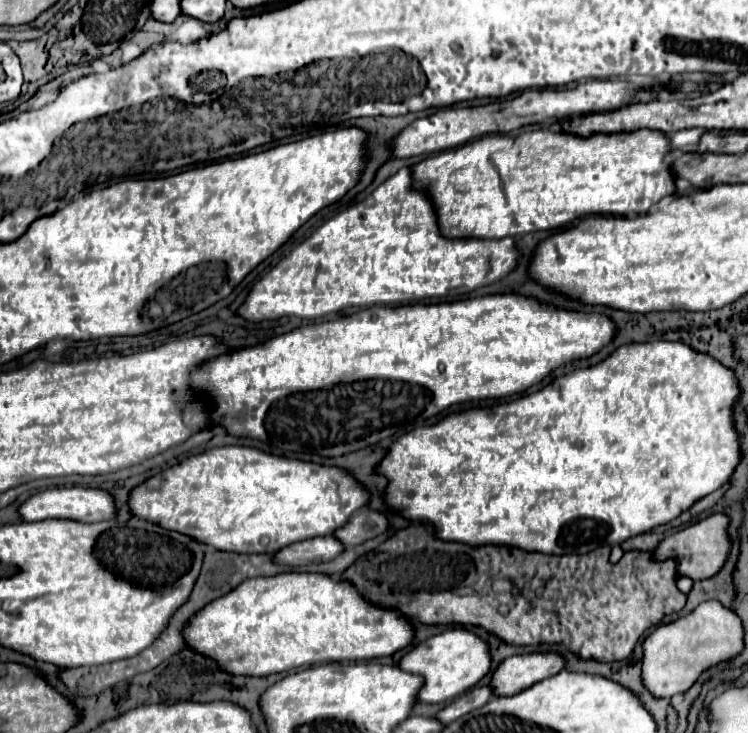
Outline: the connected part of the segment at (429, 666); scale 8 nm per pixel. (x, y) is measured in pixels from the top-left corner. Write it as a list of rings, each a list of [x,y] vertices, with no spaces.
[[[451,628],[441,632],[439,636],[433,636],[425,642],[419,642],[413,646],[409,654],[403,656],[399,666],[407,672],[421,674],[425,678],[425,686],[421,688],[419,702],[429,704],[441,704],[451,702],[453,698],[461,696],[469,688],[473,688],[479,680],[483,680],[487,674],[491,674],[491,646],[487,640],[483,640],[479,634],[467,628]]]

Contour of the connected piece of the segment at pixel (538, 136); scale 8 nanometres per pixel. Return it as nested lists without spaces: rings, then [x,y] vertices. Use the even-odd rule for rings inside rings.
[[[539,128],[517,138],[489,134],[449,152],[435,154],[413,166],[415,184],[429,188],[439,216],[439,228],[449,238],[505,238],[541,230],[559,230],[585,216],[645,214],[661,198],[677,192],[667,154],[673,146],[659,130],[635,130],[619,134],[591,134],[587,138]]]

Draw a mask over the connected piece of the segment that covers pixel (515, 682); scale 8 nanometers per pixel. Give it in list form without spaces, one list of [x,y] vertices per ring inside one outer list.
[[[529,652],[511,656],[495,670],[491,686],[497,696],[513,696],[519,690],[559,674],[565,666],[567,660],[559,652]]]

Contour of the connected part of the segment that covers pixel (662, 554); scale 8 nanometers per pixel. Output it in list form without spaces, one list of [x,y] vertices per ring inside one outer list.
[[[713,514],[669,538],[665,538],[655,548],[657,560],[677,558],[677,570],[681,576],[689,576],[693,580],[707,580],[715,576],[727,562],[727,556],[731,552],[731,538],[729,538],[729,516],[725,514]]]

